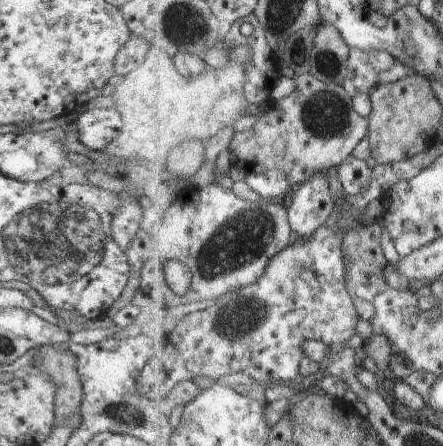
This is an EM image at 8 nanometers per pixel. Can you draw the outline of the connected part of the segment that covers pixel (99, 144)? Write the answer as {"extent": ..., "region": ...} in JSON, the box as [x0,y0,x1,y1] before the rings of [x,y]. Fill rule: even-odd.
{"extent":[77,106,121,152],"region":[[[99,106],[79,116],[77,121],[79,141],[88,150],[106,152],[108,144],[119,134],[121,124],[119,108],[105,109]]]}

